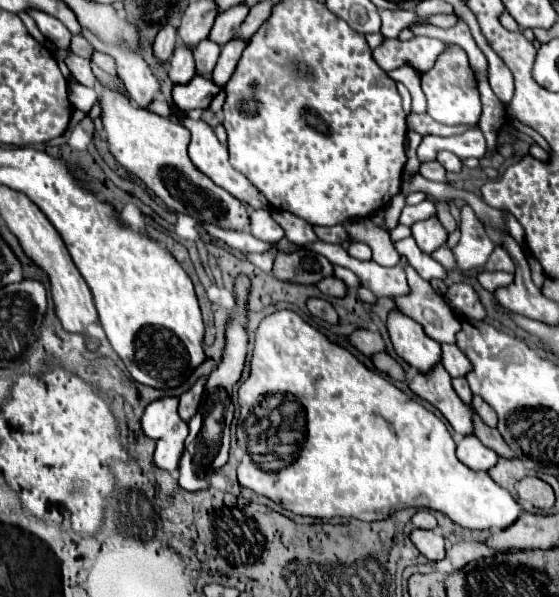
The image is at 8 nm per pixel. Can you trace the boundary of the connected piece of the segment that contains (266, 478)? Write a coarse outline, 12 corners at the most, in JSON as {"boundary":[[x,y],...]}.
{"boundary":[[292,310],[238,390],[238,482],[298,516],[524,508]]}

